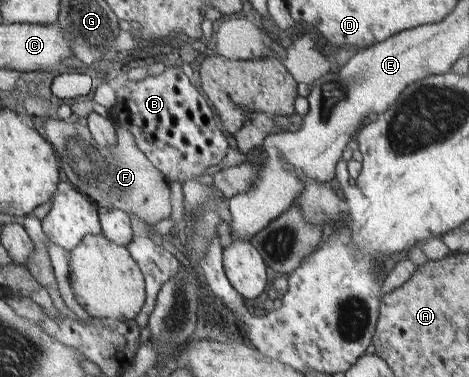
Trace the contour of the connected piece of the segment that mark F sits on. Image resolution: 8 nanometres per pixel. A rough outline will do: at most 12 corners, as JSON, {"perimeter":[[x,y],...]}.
{"perimeter":[[49,118],[71,187],[149,227],[168,218],[170,183],[113,121],[107,149],[88,125]]}

